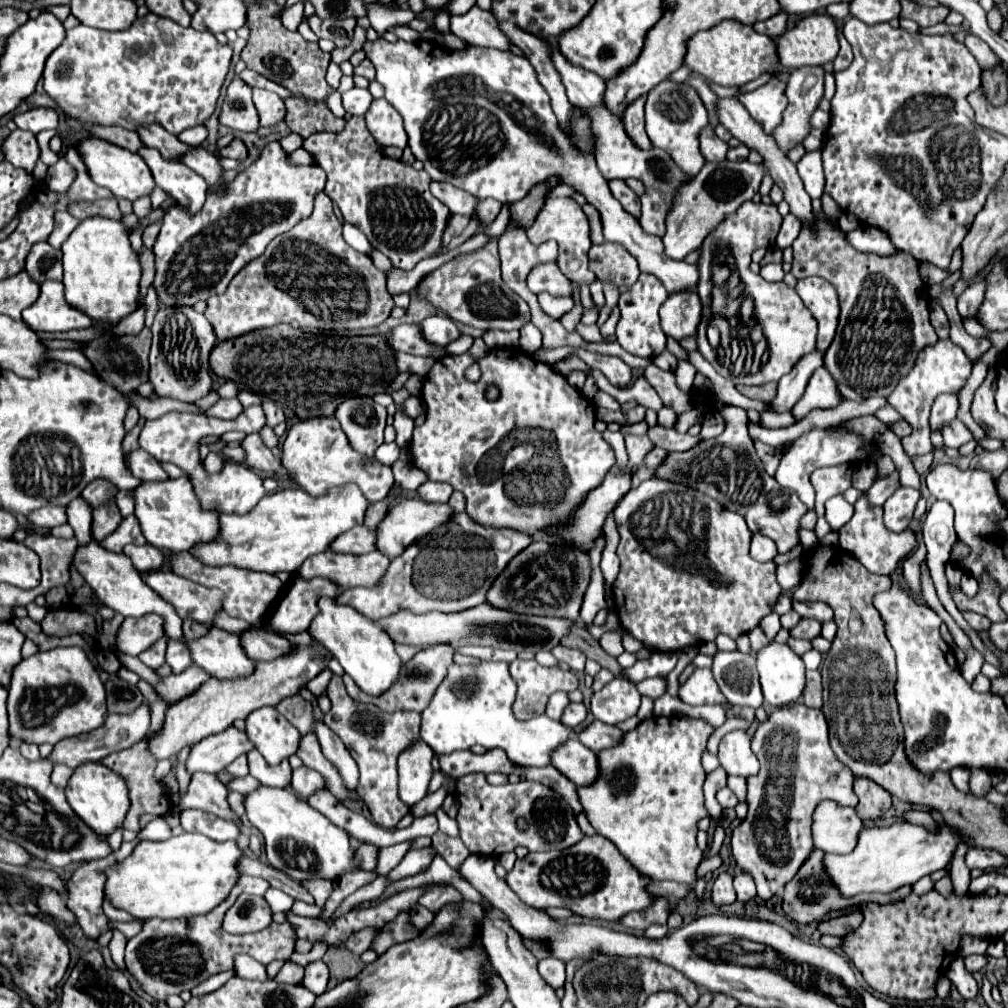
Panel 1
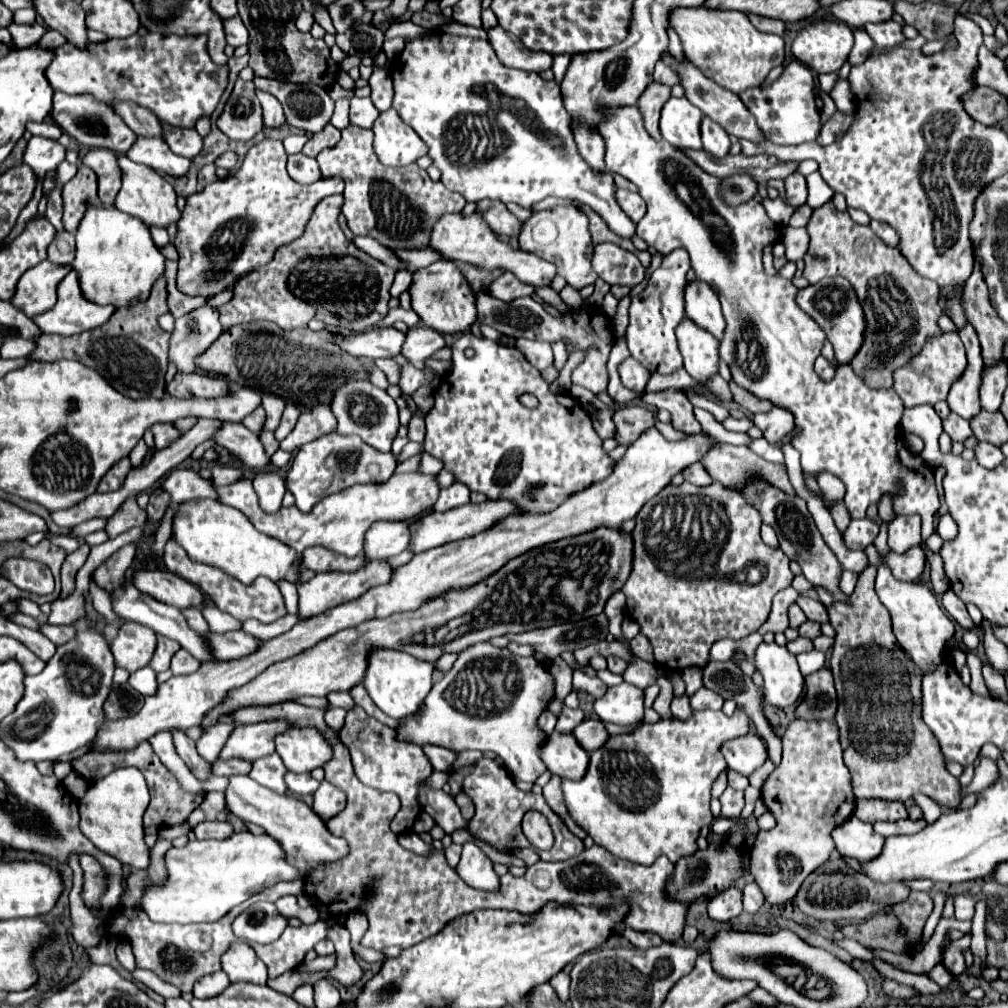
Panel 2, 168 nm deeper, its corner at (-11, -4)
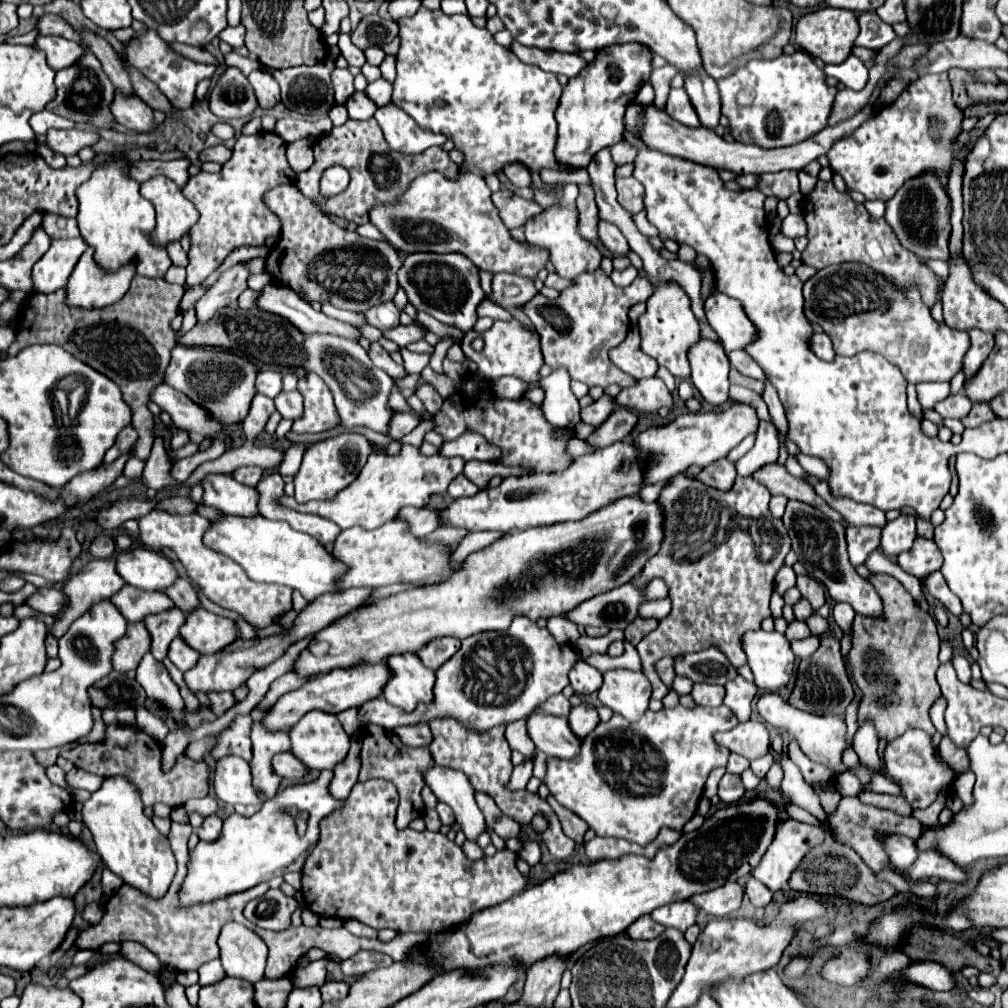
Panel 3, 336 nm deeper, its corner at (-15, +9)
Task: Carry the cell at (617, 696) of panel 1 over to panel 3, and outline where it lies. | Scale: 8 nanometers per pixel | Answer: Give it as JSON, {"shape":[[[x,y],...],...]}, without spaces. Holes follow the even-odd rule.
{"shape":[[[612,669],[604,673],[604,685],[598,691],[598,699],[628,721],[638,721],[648,709],[650,693],[650,681],[642,671]]]}

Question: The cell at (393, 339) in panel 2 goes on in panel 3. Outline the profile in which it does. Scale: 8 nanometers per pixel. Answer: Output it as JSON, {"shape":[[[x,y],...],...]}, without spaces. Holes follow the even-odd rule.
{"shape":[[[266,285],[262,289],[258,307],[292,321],[292,325],[296,325],[304,333],[330,333],[352,341],[358,341],[362,337],[360,329],[356,329],[354,325],[332,319],[322,311],[314,311],[296,293],[290,293],[290,289],[284,289],[278,285]]]}

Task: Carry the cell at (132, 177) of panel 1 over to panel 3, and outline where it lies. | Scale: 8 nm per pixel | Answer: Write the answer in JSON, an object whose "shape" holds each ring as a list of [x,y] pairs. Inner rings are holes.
{"shape":[[[156,175],[140,183],[140,193],[156,209],[156,229],[152,233],[156,245],[180,239],[196,223],[196,207],[180,193],[180,187],[172,179]]]}

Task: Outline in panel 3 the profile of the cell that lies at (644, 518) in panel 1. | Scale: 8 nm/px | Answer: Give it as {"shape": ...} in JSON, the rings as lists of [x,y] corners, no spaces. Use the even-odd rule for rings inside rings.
{"shape":[[[682,473],[672,477],[670,483],[660,491],[658,503],[666,515],[664,523],[664,539],[660,551],[650,557],[640,575],[636,575],[630,583],[644,589],[654,577],[662,579],[668,585],[668,597],[672,601],[672,611],[666,615],[658,629],[646,635],[638,645],[638,653],[642,659],[642,671],[652,683],[652,697],[662,699],[668,693],[668,687],[660,681],[656,673],[656,663],[662,657],[680,657],[686,653],[702,651],[710,645],[718,645],[724,649],[726,657],[732,665],[746,665],[746,655],[742,649],[742,637],[746,631],[760,629],[762,619],[770,617],[770,595],[774,591],[774,577],[778,569],[784,565],[784,557],[790,551],[790,539],[782,525],[782,521],[774,519],[768,511],[770,493],[764,485],[754,481],[752,477],[736,477],[732,489],[720,491],[700,483],[698,479],[684,477]]]}

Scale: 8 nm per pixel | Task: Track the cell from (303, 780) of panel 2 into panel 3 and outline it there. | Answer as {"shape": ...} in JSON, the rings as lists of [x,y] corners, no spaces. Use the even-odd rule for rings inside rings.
{"shape":[[[290,751],[286,753],[278,753],[274,759],[272,759],[272,767],[276,769],[276,773],[280,773],[282,777],[286,779],[302,779],[308,769],[304,763],[300,763]]]}

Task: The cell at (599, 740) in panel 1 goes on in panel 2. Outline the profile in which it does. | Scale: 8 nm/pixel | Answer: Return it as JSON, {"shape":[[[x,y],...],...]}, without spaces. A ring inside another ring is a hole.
{"shape":[[[586,718],[584,722],[580,722],[580,726],[576,726],[576,730],[572,730],[574,738],[580,742],[580,746],[584,746],[584,750],[598,750],[606,740],[608,740],[608,732],[604,730],[604,724],[600,720],[592,720]]]}

